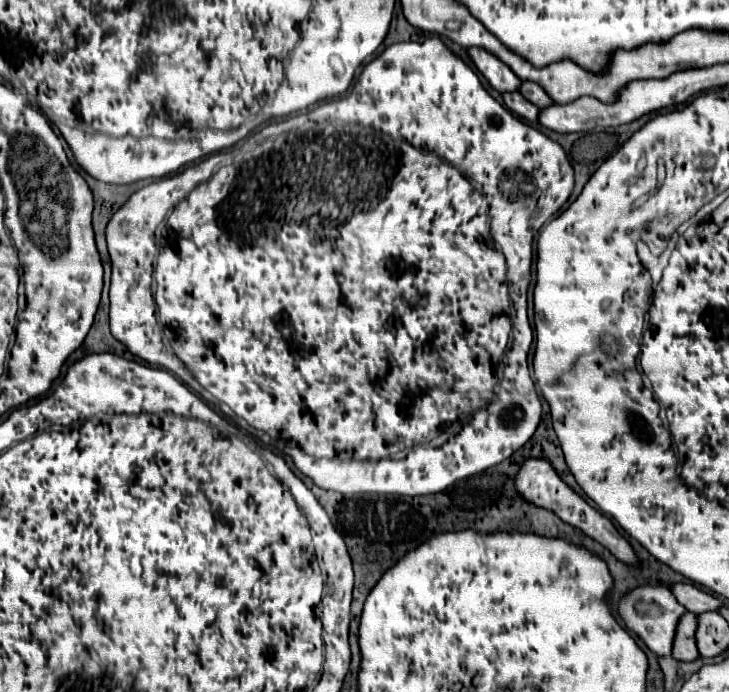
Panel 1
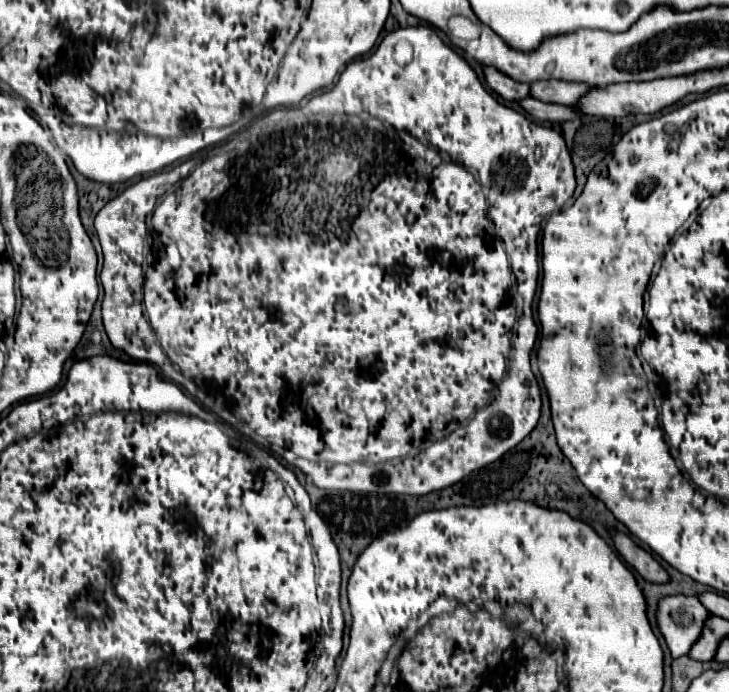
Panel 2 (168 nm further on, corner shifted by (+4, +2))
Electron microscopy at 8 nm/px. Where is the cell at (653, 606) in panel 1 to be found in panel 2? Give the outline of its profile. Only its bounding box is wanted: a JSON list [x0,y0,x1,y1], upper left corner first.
[657,596,709,658]

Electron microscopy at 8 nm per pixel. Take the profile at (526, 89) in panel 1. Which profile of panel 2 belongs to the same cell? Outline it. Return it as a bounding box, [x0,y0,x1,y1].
[531,80,591,106]

